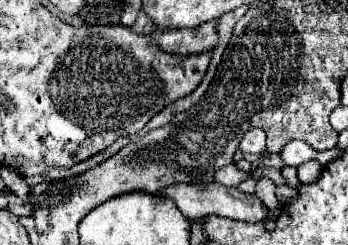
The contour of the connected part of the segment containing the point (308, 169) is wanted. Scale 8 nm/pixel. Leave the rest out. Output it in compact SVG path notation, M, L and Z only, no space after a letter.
M313 159L313 161L307 161L307 163L303 163L303 165L299 165L299 167L297 167L299 181L301 181L301 183L313 183L313 181L319 177L321 169L323 169L323 165L319 165L315 159Z

